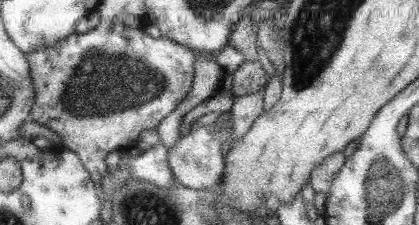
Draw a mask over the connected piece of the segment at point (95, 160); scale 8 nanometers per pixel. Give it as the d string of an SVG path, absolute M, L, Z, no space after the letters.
M100 18L97 26L94 26L93 30L89 32L84 32L84 34L70 34L64 39L52 43L50 47L38 47L30 53L24 53L24 58L28 64L28 76L30 76L30 87L33 91L33 102L32 107L30 107L30 112L27 114L27 120L36 122L40 126L46 127L51 131L54 131L58 137L60 137L60 147L61 149L68 149L73 152L82 163L82 166L88 171L90 178L94 181L94 187L96 187L96 195L100 199L100 204L104 201L104 194L102 194L102 188L100 188L100 179L102 175L106 173L106 165L104 162L104 157L106 153L111 153L118 151L120 155L123 152L129 152L134 148L135 142L138 138L138 134L142 130L154 129L158 122L165 118L165 116L172 112L178 104L187 96L190 91L193 82L193 72L194 72L194 51L182 46L181 44L176 44L173 40L168 40L166 37L152 38L145 34L142 28L129 28L125 25L118 23L114 19Z

